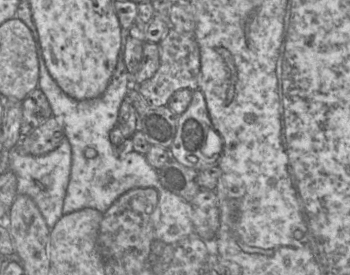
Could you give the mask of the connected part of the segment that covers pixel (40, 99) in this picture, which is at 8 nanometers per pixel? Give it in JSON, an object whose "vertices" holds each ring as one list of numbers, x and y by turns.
{"vertices":[[36,88,22,102,20,134,29,135,52,117,50,104,44,93]]}

